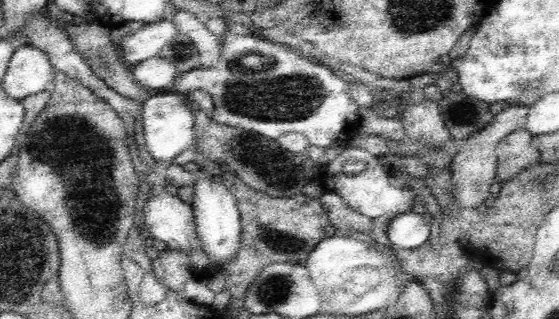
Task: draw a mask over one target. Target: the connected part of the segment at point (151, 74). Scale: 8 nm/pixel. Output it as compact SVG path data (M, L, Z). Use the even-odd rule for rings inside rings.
M158 55L137 63L133 71L134 81L148 89L170 87L177 75L174 64L168 58Z

